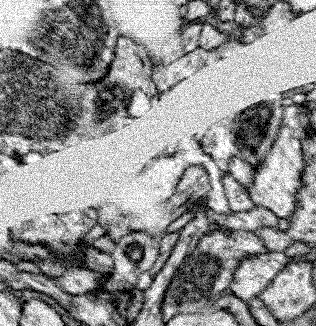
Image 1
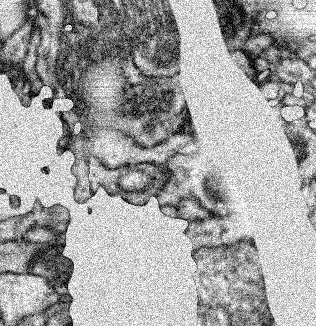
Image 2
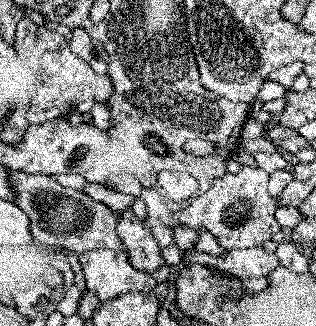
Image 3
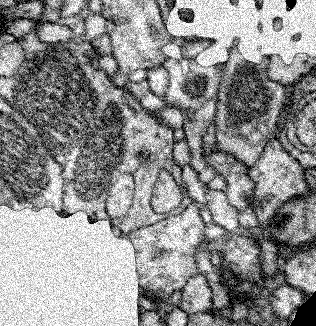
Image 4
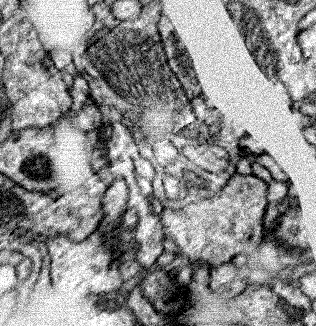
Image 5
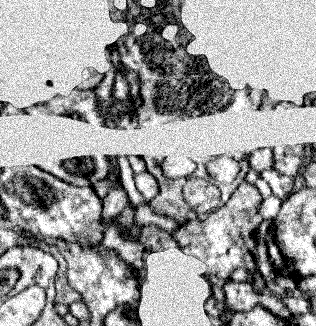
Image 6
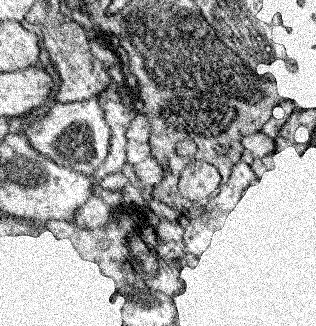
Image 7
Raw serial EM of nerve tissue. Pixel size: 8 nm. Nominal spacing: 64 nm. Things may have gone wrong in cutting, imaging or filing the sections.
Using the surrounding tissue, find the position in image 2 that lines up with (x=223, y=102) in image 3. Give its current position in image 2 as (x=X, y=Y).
(x=173, y=81)

